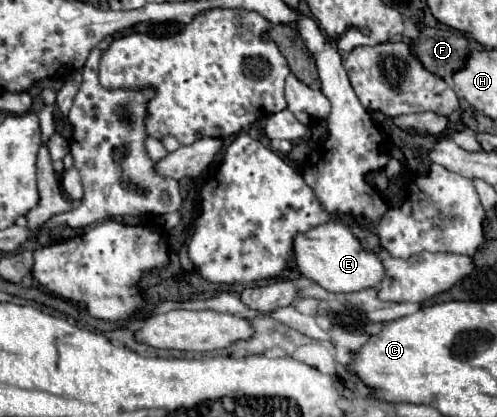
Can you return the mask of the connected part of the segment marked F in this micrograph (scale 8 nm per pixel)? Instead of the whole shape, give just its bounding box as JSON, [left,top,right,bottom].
[413,28,467,78]

